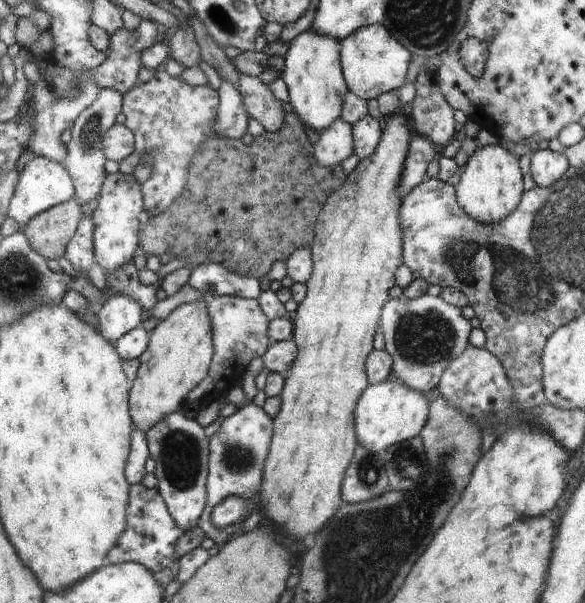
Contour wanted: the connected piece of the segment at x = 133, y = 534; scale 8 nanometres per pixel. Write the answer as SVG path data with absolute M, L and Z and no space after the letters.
M142 483L131 487L131 499L128 507L126 533L119 545L109 553L107 563L120 564L133 562L143 564L154 573L159 583L169 585L179 573L179 557L175 555L175 541L185 533L174 517L167 513L165 497L155 488L148 488Z

